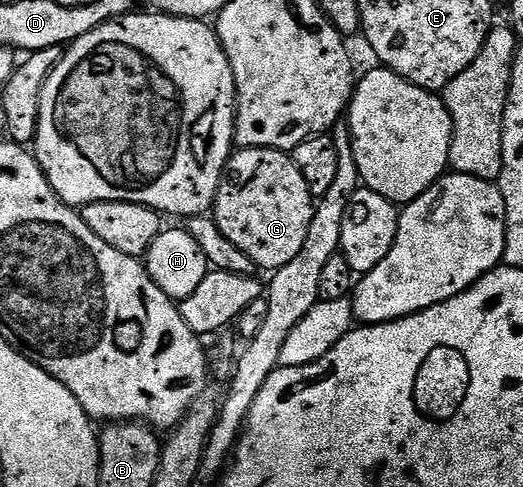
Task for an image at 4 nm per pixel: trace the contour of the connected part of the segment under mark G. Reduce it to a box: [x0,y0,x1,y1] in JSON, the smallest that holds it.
[212,147,316,273]

